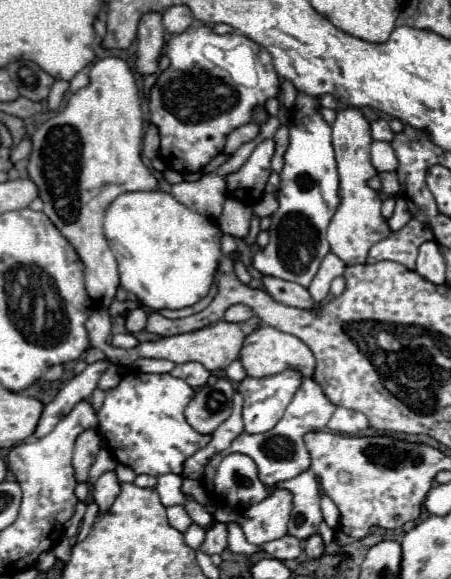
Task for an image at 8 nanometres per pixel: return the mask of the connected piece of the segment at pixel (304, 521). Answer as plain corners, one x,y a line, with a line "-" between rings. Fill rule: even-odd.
306,470
300,476
280,482
276,486
288,488
294,496
294,508
288,522
288,534
298,540
306,540
318,534
318,526
322,522
322,512
320,512
322,492
320,492
320,484
316,476
310,470

